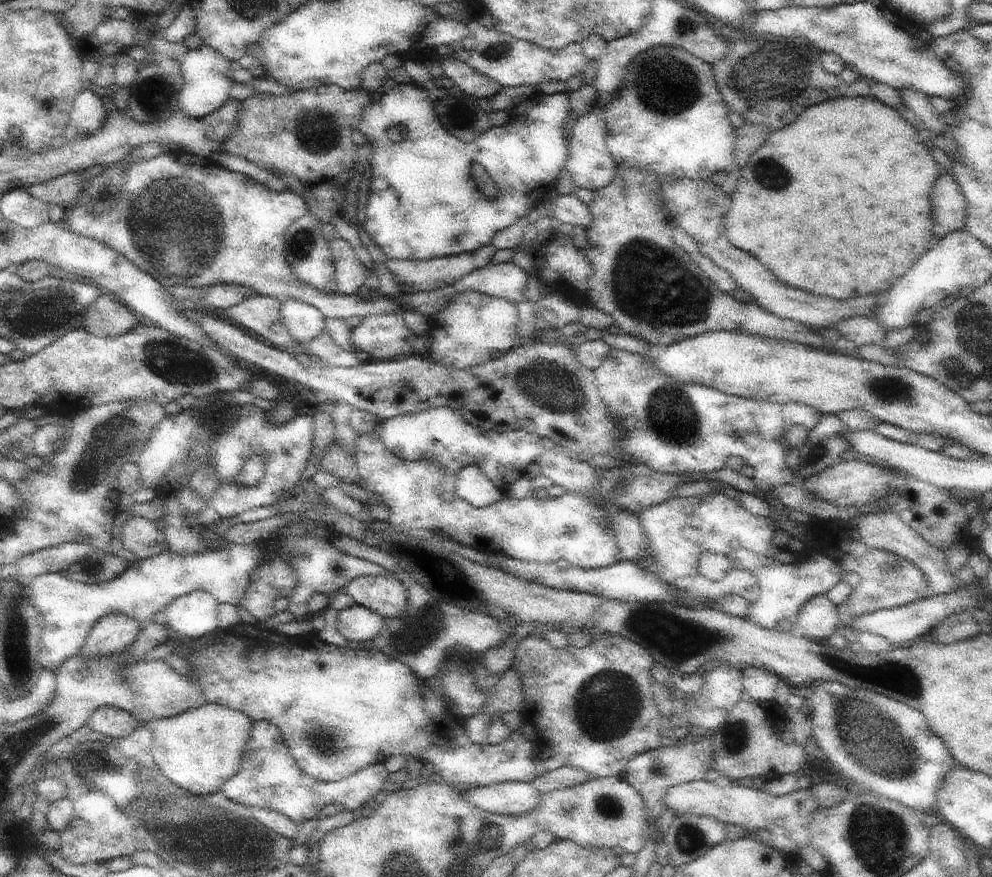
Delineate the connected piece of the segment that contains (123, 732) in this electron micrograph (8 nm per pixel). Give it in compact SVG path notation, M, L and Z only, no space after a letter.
M104 705L91 714L87 724L96 732L122 740L136 730L139 722L125 710L120 710L115 706Z

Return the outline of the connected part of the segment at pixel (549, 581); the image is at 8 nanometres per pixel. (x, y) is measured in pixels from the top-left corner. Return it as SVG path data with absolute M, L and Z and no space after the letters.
M487 553L486 556L486 565L489 567L498 568L503 573L514 575L514 578L519 578L526 582L538 583L558 590L568 589L609 599L618 599L619 601L670 601L674 603L679 598L677 588L673 587L673 584L668 584L663 578L645 571L628 559L600 569L583 569L572 565L563 569L558 567L556 562L528 562L498 553Z

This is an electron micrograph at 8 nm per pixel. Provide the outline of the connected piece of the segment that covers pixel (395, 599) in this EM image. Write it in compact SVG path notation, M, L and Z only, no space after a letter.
M364 575L345 586L357 605L369 608L385 619L391 619L406 610L408 591L398 578Z

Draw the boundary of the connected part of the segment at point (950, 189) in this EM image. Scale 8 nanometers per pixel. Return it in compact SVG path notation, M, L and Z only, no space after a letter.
M941 168L931 199L935 239L965 228L967 200L952 170Z

